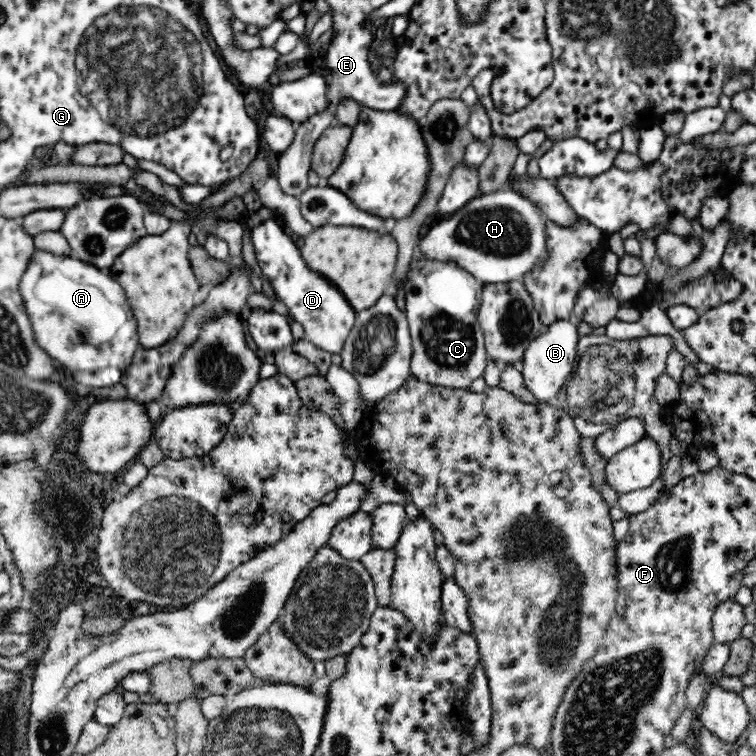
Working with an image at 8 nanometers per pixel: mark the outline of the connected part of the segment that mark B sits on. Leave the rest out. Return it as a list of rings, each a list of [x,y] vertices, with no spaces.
[[[573,319],[549,324],[544,334],[538,335],[528,345],[519,364],[525,387],[539,401],[554,402],[557,394],[571,378],[577,363],[578,326]]]

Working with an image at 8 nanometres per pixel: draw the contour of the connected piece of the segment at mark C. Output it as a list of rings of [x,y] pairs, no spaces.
[[[417,256],[410,264],[404,294],[412,356],[411,372],[420,381],[464,388],[484,376],[489,357],[477,321],[484,283],[454,262]]]

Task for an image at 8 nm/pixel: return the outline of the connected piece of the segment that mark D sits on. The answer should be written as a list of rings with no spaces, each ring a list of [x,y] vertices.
[[[268,219],[250,232],[263,278],[270,283],[277,298],[284,302],[294,320],[302,324],[304,338],[326,352],[342,352],[354,326],[356,313],[338,287],[308,267],[299,246],[284,233],[279,219]]]

